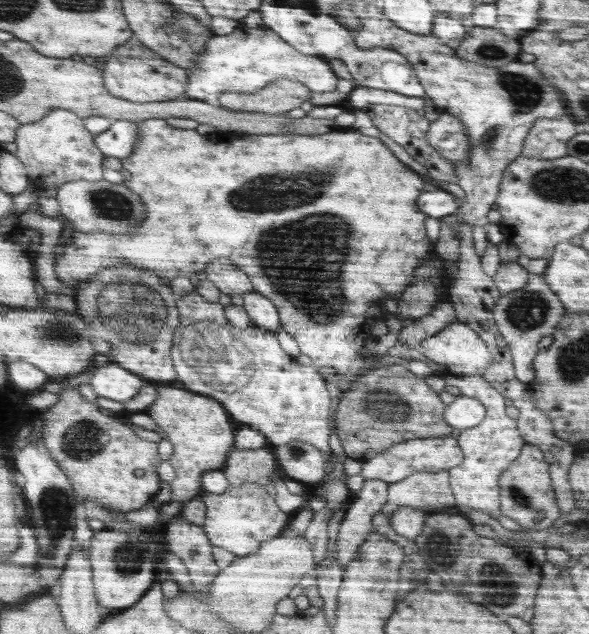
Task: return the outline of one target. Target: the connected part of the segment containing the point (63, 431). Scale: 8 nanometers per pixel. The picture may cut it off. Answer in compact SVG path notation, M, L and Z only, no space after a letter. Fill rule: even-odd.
M65 388L58 394L59 400L40 413L39 436L69 478L78 505L88 500L128 512L154 501L160 486L154 469L162 461L156 443L140 441L129 426L102 415L99 406L88 401L86 392ZM140 469L142 473L138 475Z

